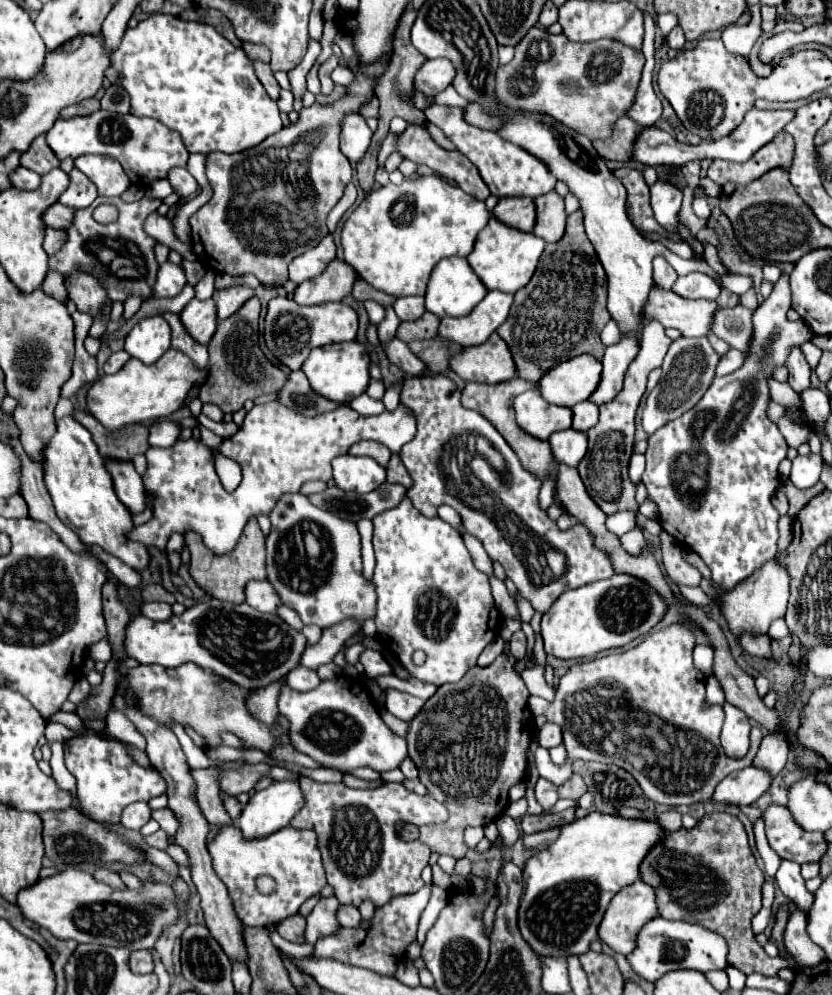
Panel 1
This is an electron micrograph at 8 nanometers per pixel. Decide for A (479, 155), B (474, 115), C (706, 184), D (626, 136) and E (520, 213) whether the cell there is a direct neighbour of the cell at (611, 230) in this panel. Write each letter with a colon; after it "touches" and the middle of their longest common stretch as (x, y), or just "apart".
A: touches (529, 153)
B: touches (501, 122)
C: apart
D: touches (597, 151)
E: apart

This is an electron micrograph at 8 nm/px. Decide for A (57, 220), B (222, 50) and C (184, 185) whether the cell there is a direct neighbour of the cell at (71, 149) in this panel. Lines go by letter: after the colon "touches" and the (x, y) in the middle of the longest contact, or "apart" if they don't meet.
A: apart
B: touches (165, 126)
C: touches (172, 169)

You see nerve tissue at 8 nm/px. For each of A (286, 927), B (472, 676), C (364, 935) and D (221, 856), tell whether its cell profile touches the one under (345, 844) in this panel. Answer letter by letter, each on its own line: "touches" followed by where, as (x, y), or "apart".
A: apart
B: touches (443, 804)
C: touches (400, 894)
D: touches (318, 847)

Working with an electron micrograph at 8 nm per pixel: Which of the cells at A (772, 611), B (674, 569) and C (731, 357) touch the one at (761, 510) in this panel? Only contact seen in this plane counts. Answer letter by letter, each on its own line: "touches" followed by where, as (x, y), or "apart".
A: touches (750, 576)
B: touches (673, 536)
C: touches (734, 370)

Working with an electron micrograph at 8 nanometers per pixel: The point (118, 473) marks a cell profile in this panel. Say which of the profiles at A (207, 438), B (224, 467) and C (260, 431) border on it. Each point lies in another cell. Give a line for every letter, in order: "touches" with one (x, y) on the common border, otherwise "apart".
A: apart
B: apart
C: touches (143, 484)

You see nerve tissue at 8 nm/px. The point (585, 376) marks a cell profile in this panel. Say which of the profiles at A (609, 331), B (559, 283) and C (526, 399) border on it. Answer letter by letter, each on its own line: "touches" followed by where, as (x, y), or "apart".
A: apart
B: touches (566, 360)
C: touches (550, 402)

